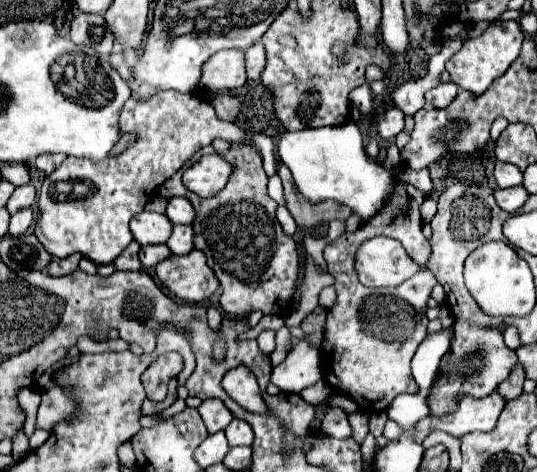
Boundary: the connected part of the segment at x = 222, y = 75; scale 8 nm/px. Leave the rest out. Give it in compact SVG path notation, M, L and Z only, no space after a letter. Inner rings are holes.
M223 50L213 54L203 64L203 74L197 84L197 90L203 94L219 94L221 90L235 90L247 82L243 52L241 50Z

